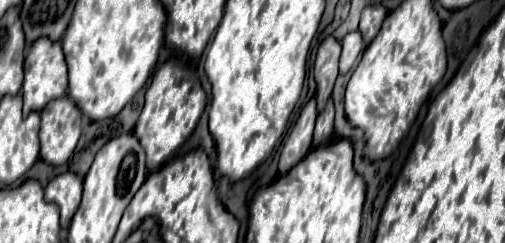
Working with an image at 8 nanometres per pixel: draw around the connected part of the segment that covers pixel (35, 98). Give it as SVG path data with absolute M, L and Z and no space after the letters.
M48 38L36 40L28 48L28 56L24 62L24 88L22 88L24 112L42 112L48 102L66 96L66 90L68 90L68 70L62 46Z

